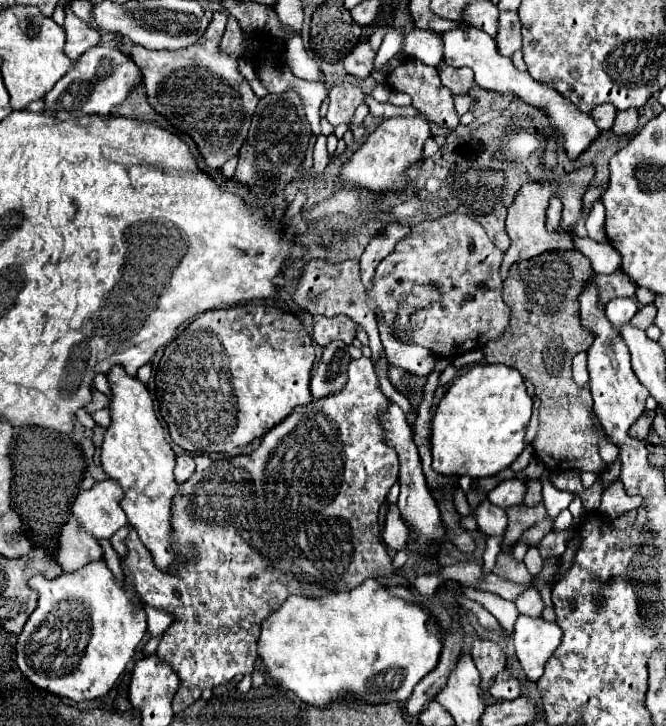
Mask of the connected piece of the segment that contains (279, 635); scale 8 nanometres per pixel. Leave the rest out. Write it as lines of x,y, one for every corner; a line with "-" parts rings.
366,579
362,585
346,593
330,593
320,599
306,599
300,595
286,599
284,605
264,621
258,653
264,661
264,671
310,705
326,707
334,699
346,695
358,697
366,703
406,701
416,683
434,671
440,659
442,639
438,633
428,631
430,617
428,611
424,615
424,609
418,603
392,595
376,579

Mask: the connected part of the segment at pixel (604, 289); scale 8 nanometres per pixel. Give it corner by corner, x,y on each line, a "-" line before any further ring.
620,269
612,275
596,275
596,283
602,293
602,303
608,303
614,297
632,297
636,291
636,285

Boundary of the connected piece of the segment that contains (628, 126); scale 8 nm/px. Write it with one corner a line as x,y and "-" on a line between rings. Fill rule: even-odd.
626,109
626,111
618,111
618,119
612,127
612,133
622,137
622,135
632,135
640,129
638,125
638,111
636,109

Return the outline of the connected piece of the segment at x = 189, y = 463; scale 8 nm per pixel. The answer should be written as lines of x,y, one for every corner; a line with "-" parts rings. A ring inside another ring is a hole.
184,453
180,457
176,457
176,469
174,469
174,475
176,475
176,481
178,483
184,483
192,477
196,465
194,465
194,457
190,453

